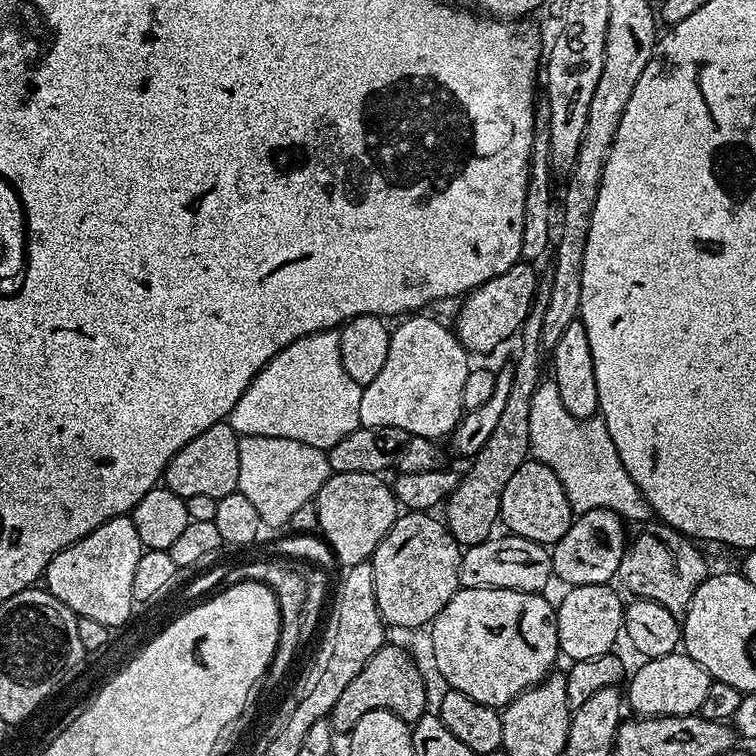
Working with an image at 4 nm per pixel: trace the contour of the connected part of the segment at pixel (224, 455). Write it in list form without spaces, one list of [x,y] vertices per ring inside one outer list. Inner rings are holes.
[[[228,422],[210,426],[210,430],[202,430],[202,434],[198,434],[198,438],[186,442],[186,446],[182,446],[182,450],[178,450],[178,454],[174,454],[174,458],[170,458],[170,462],[164,468],[163,487],[170,489],[184,500],[195,498],[198,494],[207,494],[209,498],[221,500],[226,494],[237,491],[239,486],[239,440],[240,436]]]

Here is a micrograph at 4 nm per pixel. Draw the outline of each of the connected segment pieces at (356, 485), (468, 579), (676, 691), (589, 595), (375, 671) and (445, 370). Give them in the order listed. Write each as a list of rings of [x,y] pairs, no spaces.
[[[332,472],[328,481],[330,490],[330,534],[328,543],[344,549],[343,561],[355,559],[357,564],[365,563],[386,534],[395,526],[398,503],[389,481],[379,475],[372,480],[374,473],[344,474]]]
[[[503,534],[491,536],[480,544],[469,545],[462,553],[459,562],[459,582],[468,589],[502,588],[532,593],[545,591],[553,579],[554,563],[551,552],[545,545],[530,542],[521,536]]]
[[[677,650],[662,658],[645,659],[644,664],[627,681],[626,704],[633,708],[637,717],[646,716],[694,716],[701,711],[706,700],[712,677],[683,651]]]
[[[587,584],[586,586],[578,586],[577,588],[569,587],[565,591],[568,593],[561,598],[560,604],[558,600],[558,603],[555,605],[558,642],[560,643],[561,653],[565,657],[568,655],[570,658],[569,661],[575,662],[585,660],[586,658],[607,656],[615,649],[612,647],[615,646],[616,639],[621,639],[622,636],[626,604],[625,601],[620,601],[621,593],[615,587],[613,588],[608,584]]]
[[[388,642],[379,648],[370,658],[370,662],[366,662],[366,666],[358,670],[356,677],[342,688],[342,695],[331,701],[330,719],[333,733],[348,734],[371,712],[389,712],[404,725],[411,726],[421,720],[428,711],[428,688],[424,685],[424,676],[420,673],[419,666],[398,645]]]
[[[412,314],[401,319],[397,328],[391,329],[388,356],[375,380],[363,387],[360,400],[360,425],[364,428],[384,430],[400,428],[404,434],[441,439],[459,423],[465,411],[462,402],[462,390],[470,371],[470,353],[460,344],[455,331],[448,328],[443,319],[432,314]]]

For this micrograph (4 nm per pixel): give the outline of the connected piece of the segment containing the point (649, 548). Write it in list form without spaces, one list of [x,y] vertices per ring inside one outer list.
[[[667,526],[657,529],[657,532],[642,533],[629,548],[627,545],[621,551],[618,584],[625,593],[629,592],[629,597],[658,602],[658,606],[666,606],[670,614],[680,618],[690,606],[698,586],[710,575],[710,568],[689,537]]]

